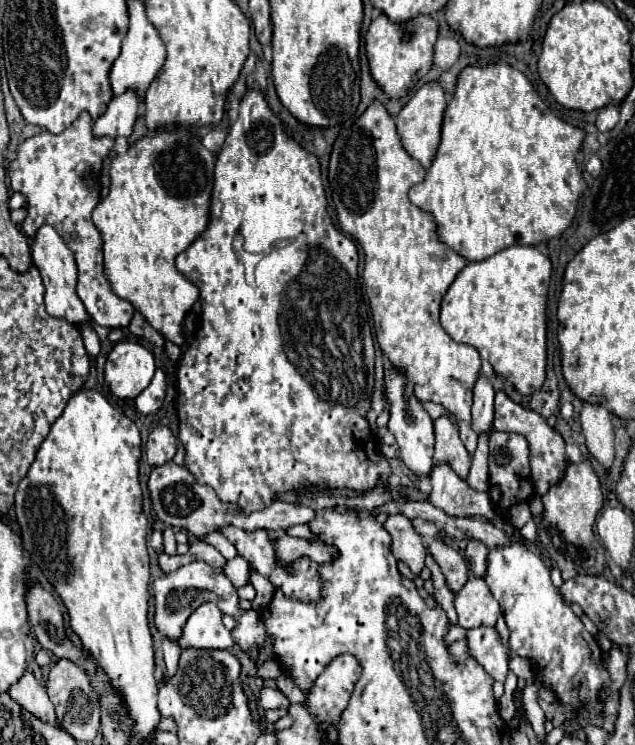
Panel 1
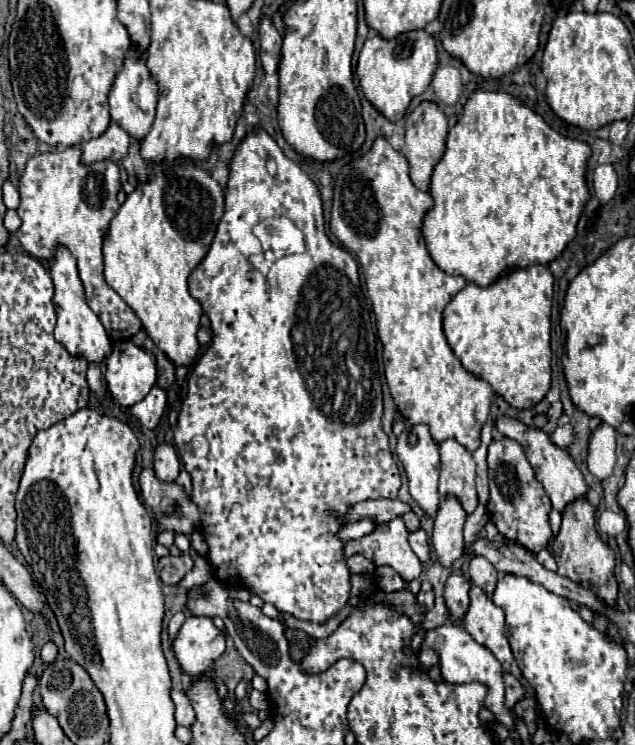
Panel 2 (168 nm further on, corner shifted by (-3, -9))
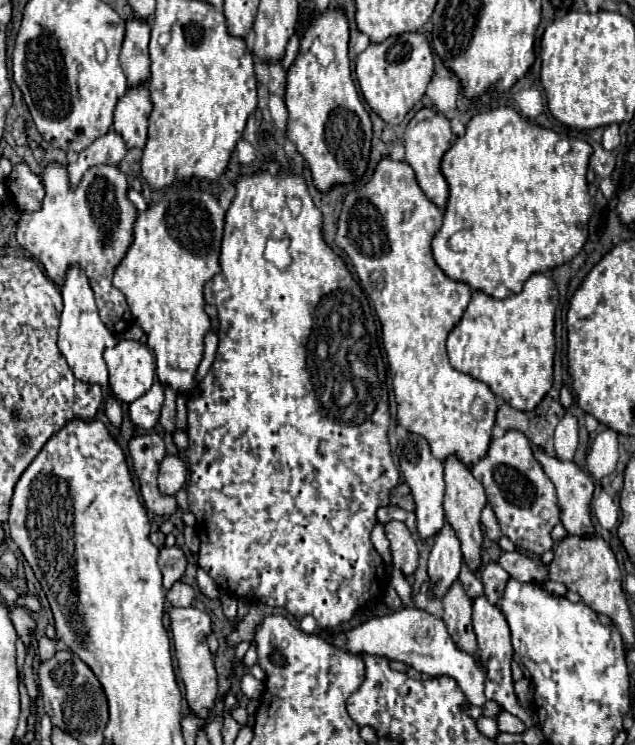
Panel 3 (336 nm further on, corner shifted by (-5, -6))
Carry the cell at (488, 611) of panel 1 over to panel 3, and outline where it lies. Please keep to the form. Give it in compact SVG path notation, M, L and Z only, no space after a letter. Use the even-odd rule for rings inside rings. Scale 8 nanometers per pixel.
M485 596L473 600L473 628L477 634L477 642L479 642L479 654L481 654L481 662L485 664L487 670L487 680L485 680L485 696L487 700L495 700L497 704L501 704L507 712L519 716L527 728L537 724L537 716L533 716L531 709L523 708L513 692L513 678L511 678L511 658L513 658L513 648L511 648L511 634L509 634L509 626L501 614L501 610L493 604L487 602Z

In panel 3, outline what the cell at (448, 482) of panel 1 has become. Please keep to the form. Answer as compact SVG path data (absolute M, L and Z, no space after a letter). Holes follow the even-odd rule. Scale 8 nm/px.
M449 524L443 526L443 530L435 536L435 544L429 556L429 580L433 584L435 598L443 598L445 592L451 588L451 584L457 580L461 570L463 558L459 540L453 534L453 528Z

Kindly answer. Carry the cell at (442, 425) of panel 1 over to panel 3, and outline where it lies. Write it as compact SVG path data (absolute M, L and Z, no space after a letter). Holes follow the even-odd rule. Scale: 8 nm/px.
M447 458L445 460L445 520L451 524L455 536L461 542L461 552L463 552L463 562L469 566L469 570L475 574L481 568L481 544L483 544L483 532L481 532L481 510L487 504L485 490L481 482L477 482L471 474L471 470L459 462L457 458Z

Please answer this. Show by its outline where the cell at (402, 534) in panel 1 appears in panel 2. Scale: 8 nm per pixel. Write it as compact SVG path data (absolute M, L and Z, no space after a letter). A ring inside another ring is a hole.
M395 519L395 521L389 521L389 523L377 525L373 533L369 533L369 535L357 539L357 541L347 541L343 551L345 551L345 559L349 559L349 555L353 555L353 553L363 553L367 559L375 561L377 565L389 565L405 581L413 581L413 579L417 579L423 573L421 561L415 557L415 553L409 547L409 531L407 531L407 527L405 527L405 523L401 519Z

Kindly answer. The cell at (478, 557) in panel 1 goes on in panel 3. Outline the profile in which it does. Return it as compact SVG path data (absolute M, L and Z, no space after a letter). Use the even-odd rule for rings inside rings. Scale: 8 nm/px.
M487 564L479 570L479 578L483 582L483 594L491 604L497 604L503 596L505 584L511 578L499 564Z

